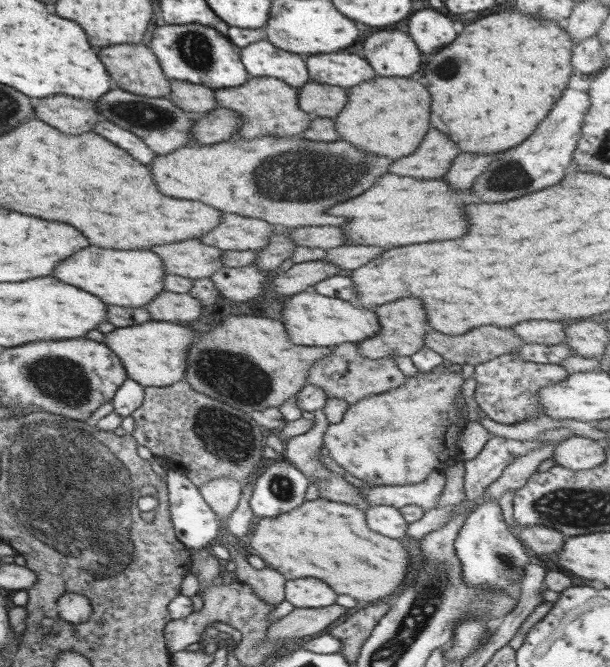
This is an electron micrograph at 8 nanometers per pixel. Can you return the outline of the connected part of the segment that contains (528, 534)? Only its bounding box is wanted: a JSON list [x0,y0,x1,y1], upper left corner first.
[515,525,565,555]

